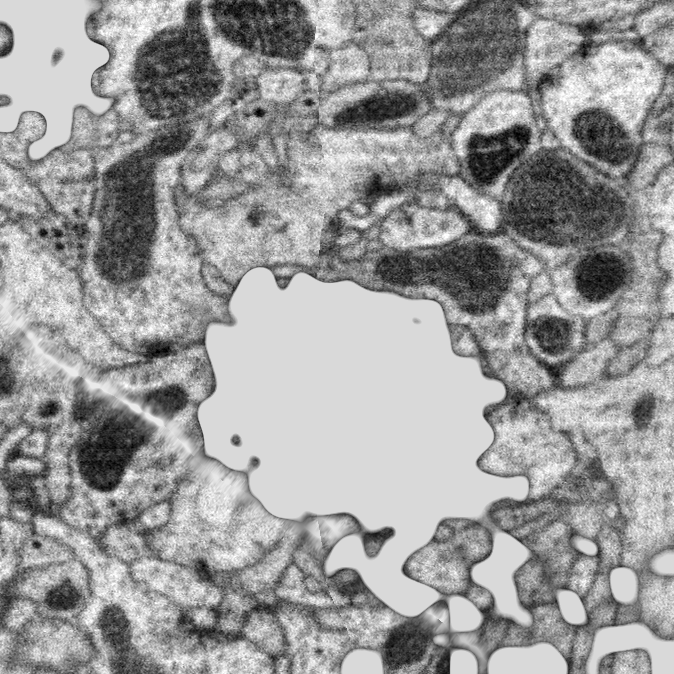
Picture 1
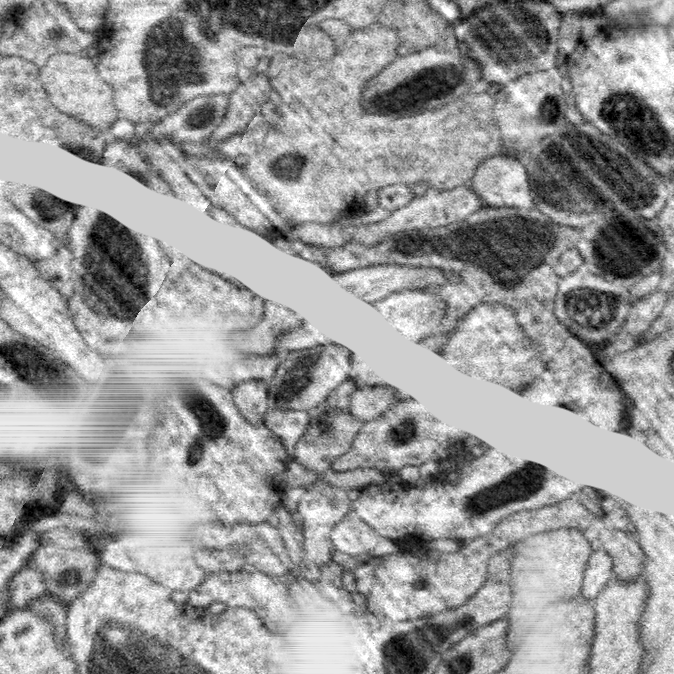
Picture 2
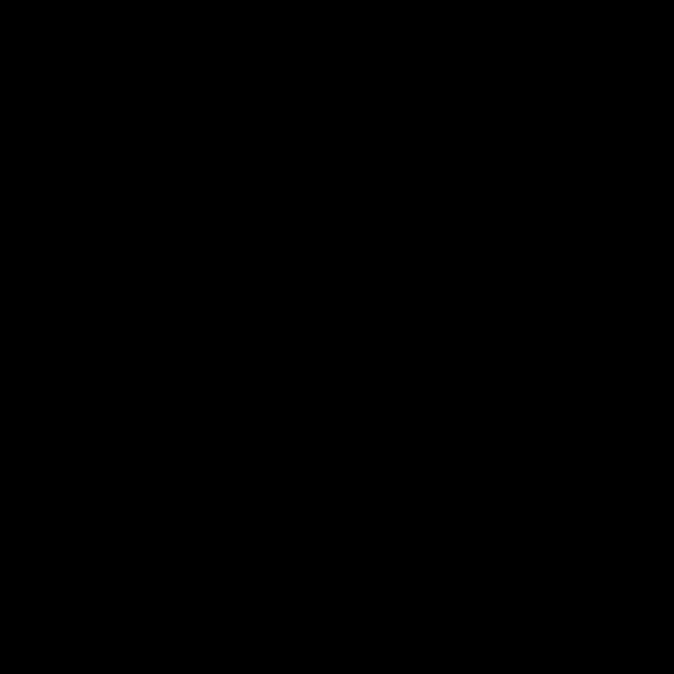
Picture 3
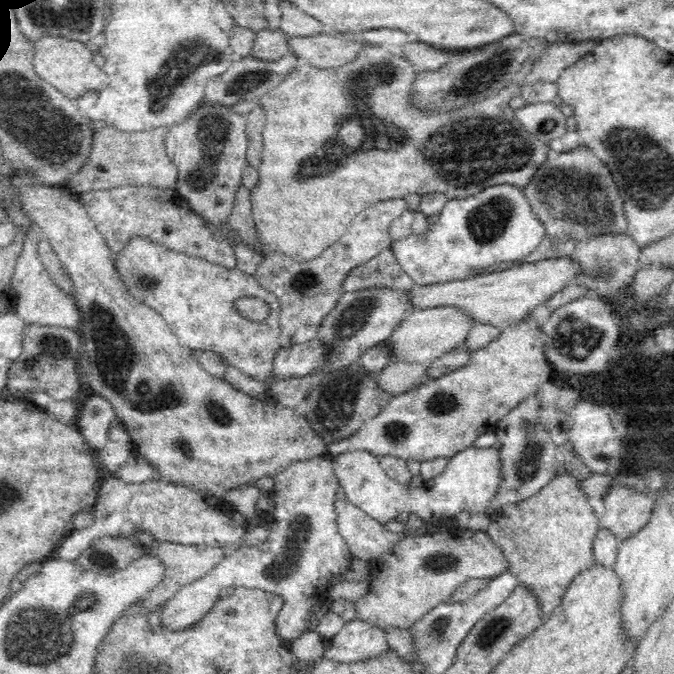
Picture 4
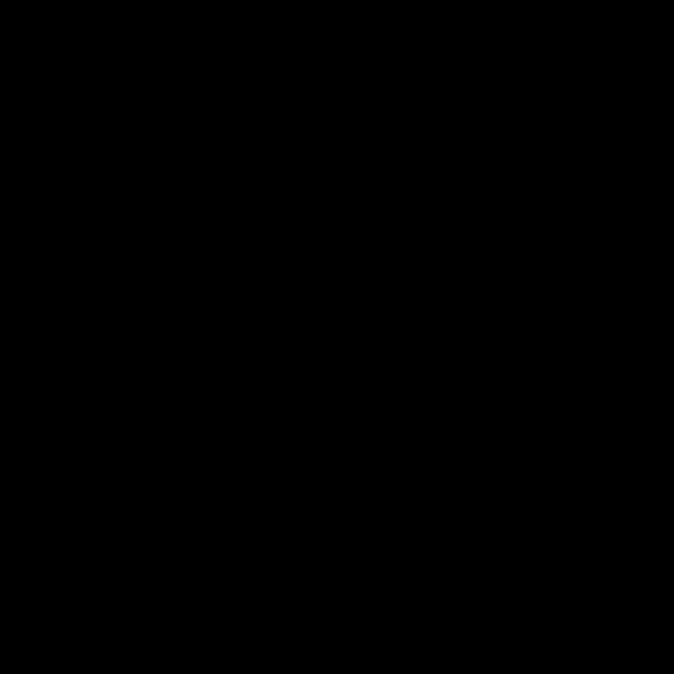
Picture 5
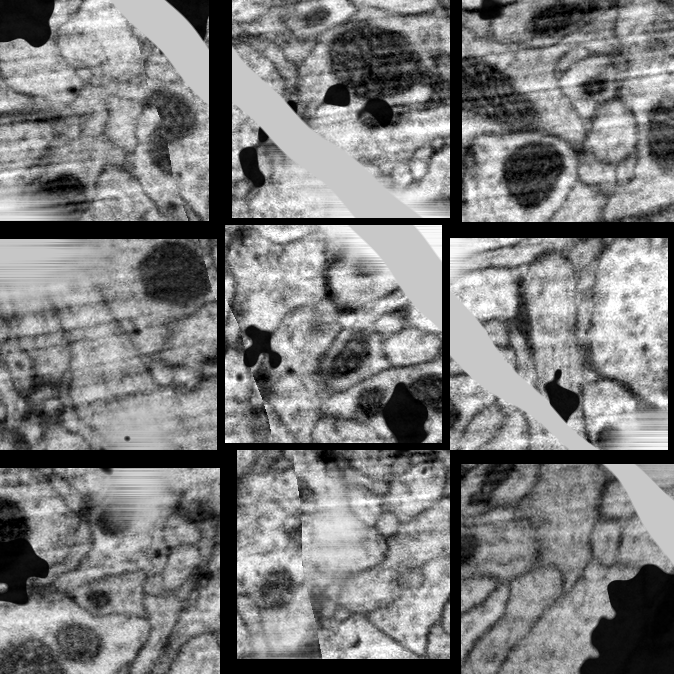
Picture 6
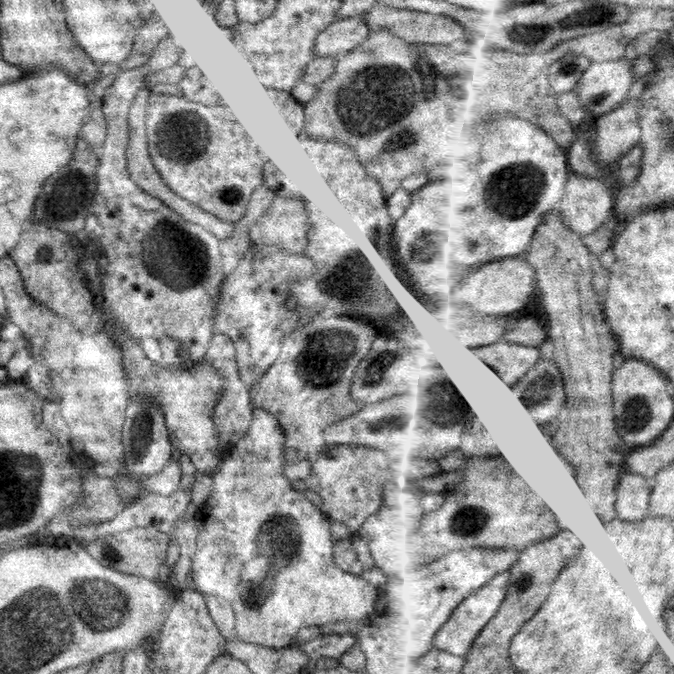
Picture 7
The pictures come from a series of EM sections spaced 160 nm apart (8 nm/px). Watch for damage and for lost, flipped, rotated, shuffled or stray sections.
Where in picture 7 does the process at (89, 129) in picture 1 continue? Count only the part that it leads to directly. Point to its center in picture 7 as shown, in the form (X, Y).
(33, 30)

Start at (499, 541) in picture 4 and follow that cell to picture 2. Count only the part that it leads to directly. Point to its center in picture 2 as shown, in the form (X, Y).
(549, 567)

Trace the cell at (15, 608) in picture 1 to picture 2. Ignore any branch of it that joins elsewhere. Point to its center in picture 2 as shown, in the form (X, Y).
(29, 584)

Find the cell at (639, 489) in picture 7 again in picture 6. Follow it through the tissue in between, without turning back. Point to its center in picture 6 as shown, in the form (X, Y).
(607, 537)

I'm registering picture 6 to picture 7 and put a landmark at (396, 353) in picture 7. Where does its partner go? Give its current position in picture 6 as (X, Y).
(380, 330)

